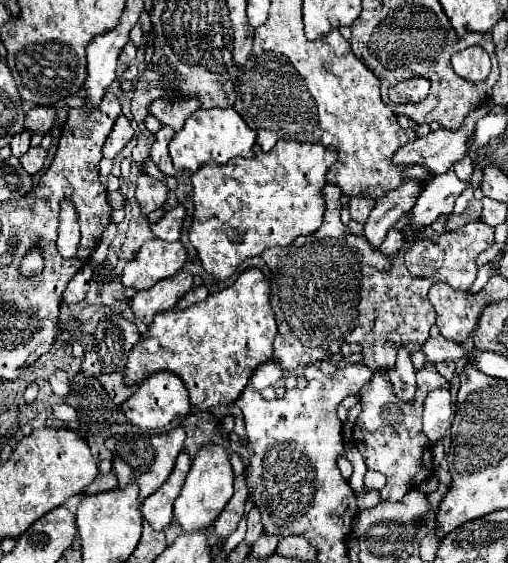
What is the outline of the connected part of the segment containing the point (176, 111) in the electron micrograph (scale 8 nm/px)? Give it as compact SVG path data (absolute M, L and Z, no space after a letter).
M165 99L161 101L153 101L153 105L149 107L149 113L153 117L157 117L163 125L169 125L173 131L179 131L185 123L185 119L197 109L197 101L189 99L189 101L181 101L181 103L169 103Z

